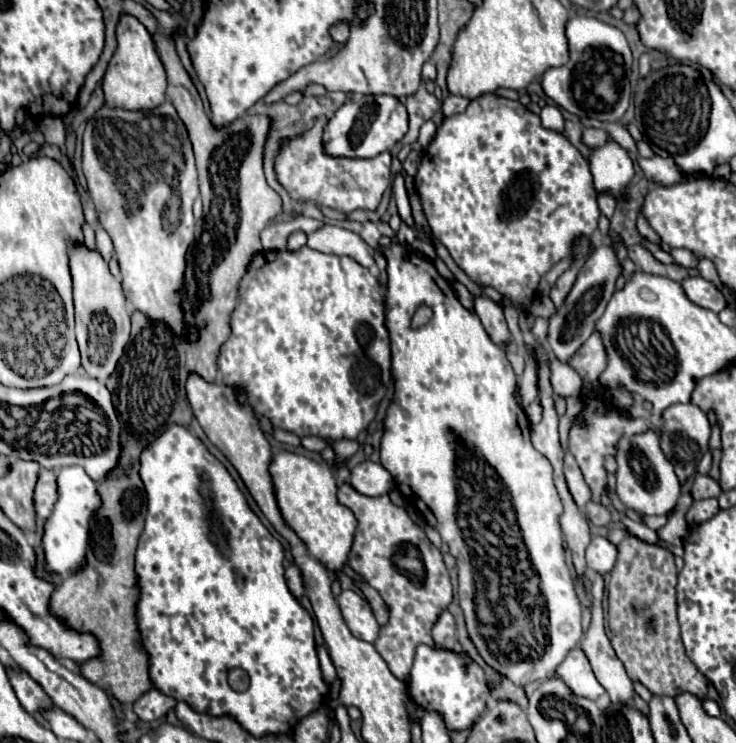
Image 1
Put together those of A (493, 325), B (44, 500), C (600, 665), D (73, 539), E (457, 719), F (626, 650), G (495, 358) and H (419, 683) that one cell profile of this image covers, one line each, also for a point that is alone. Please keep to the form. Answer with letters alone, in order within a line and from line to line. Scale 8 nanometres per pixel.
A
B
C
D
E H
F
G

